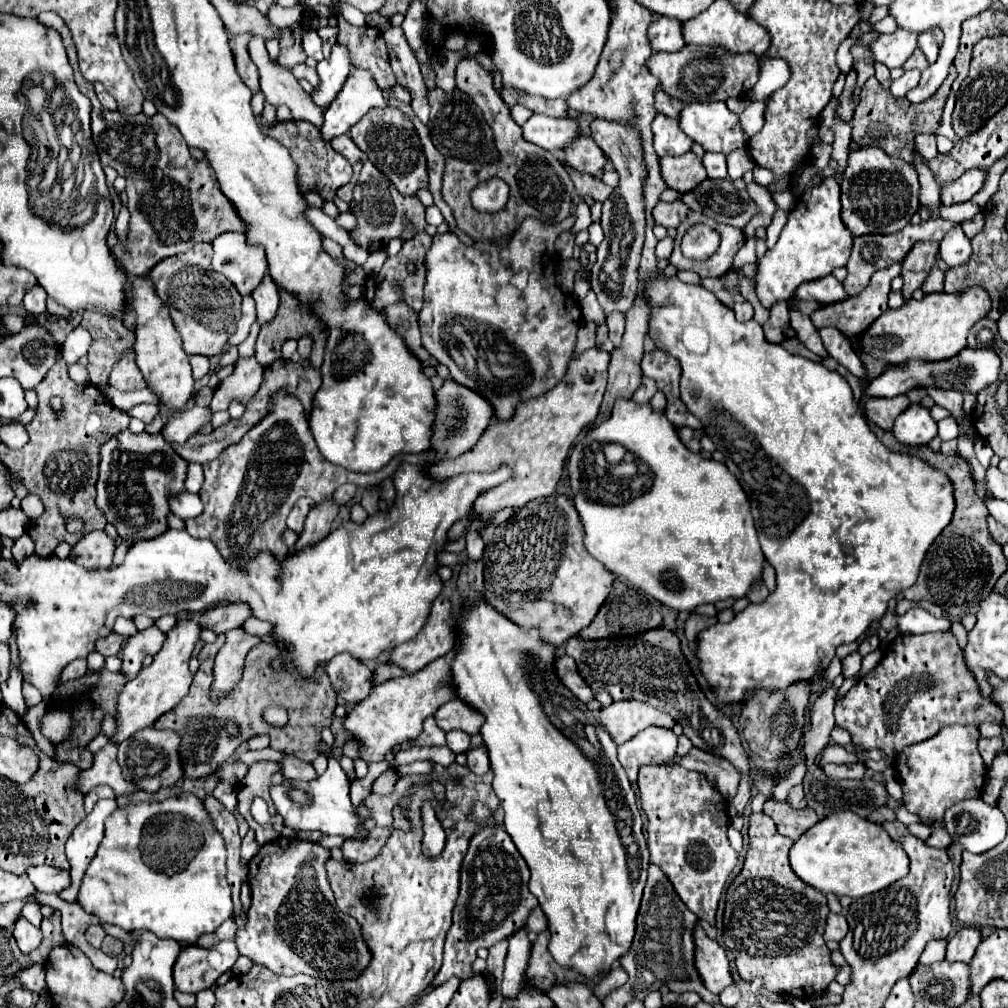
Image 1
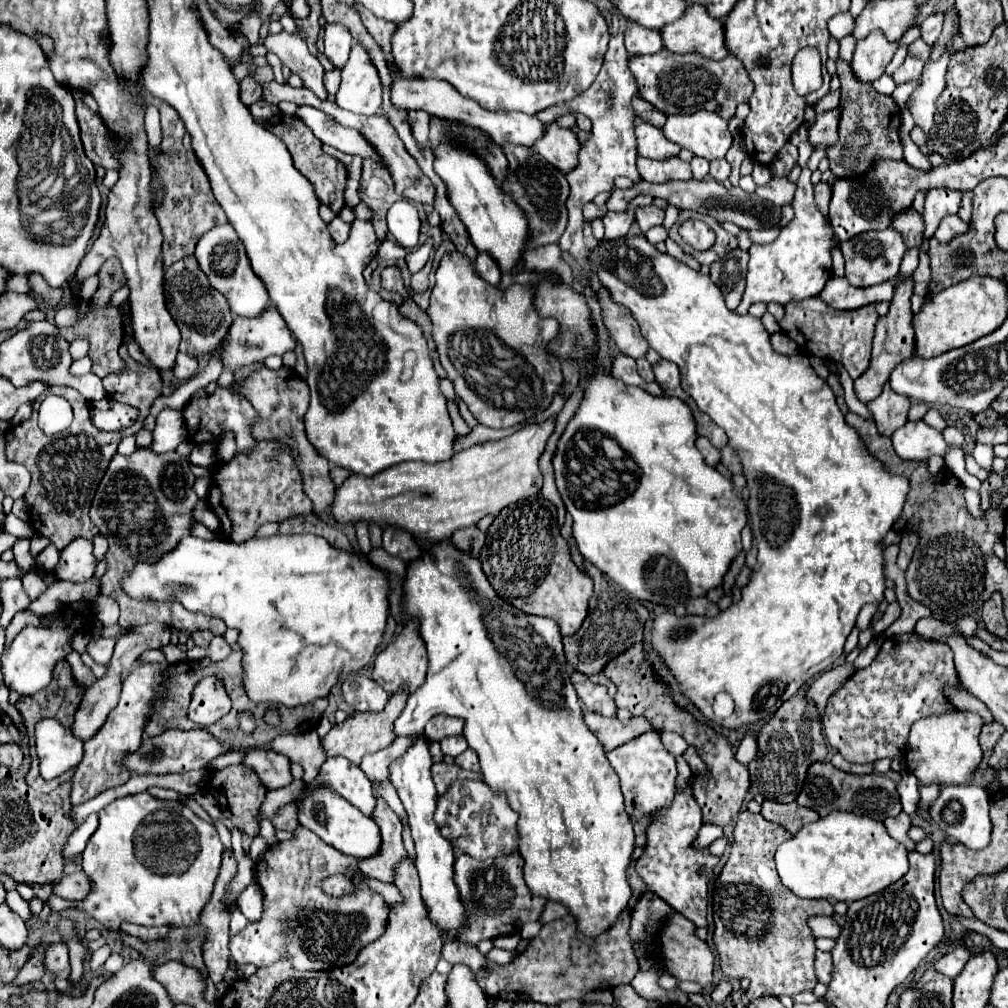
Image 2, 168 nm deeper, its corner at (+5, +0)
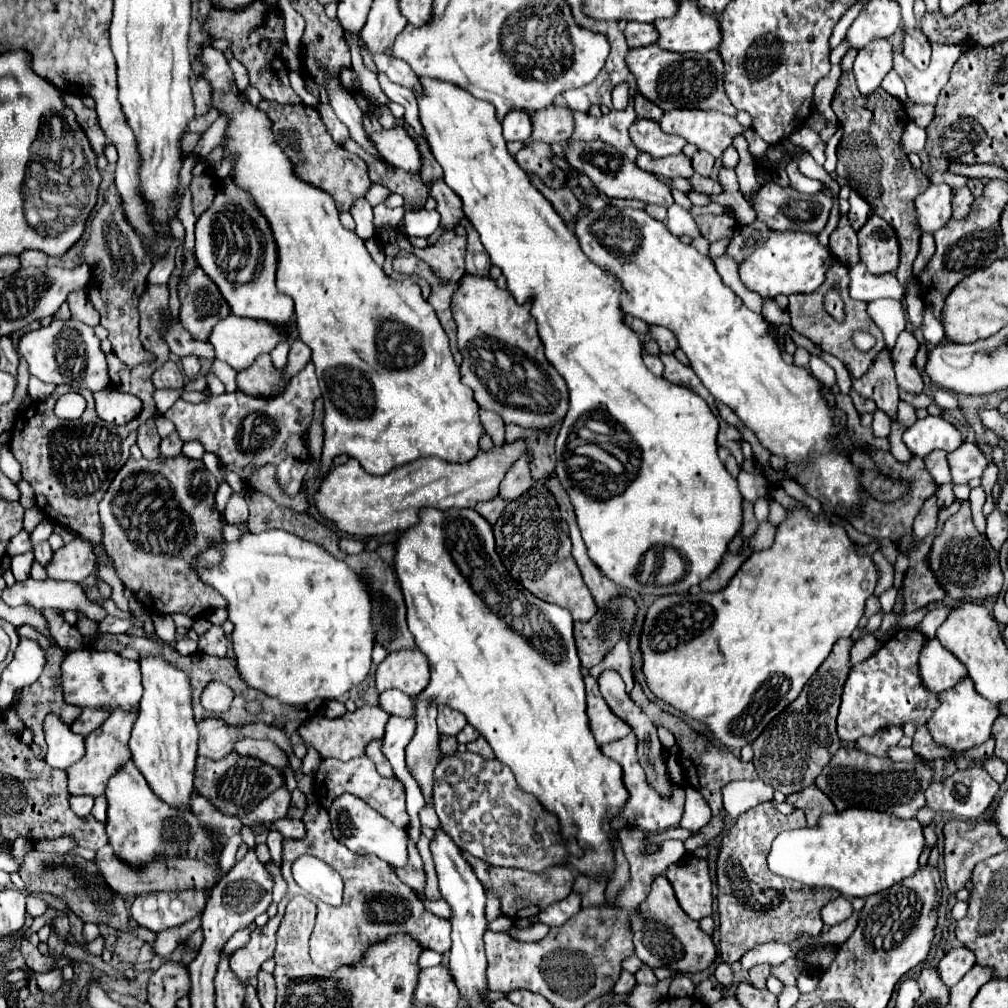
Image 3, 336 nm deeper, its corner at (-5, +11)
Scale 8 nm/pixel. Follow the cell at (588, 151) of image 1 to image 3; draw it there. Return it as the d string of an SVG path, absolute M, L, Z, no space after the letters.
M549 105L541 111L531 111L529 115L533 121L531 139L545 143L565 143L571 139L573 133L571 109Z

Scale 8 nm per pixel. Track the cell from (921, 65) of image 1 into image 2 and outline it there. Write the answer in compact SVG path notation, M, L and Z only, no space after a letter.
M921 38L915 40L915 42L909 46L909 54L915 56L915 58L919 58L919 60L923 60L923 62L929 60L929 52L931 52L931 46L927 46Z

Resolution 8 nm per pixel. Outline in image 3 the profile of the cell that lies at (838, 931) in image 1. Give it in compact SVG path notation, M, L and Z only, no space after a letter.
M837 897L833 901L829 901L823 909L821 909L821 919L825 925L837 925L845 919L849 919L853 913L853 907L851 907L851 901L845 899L845 897Z

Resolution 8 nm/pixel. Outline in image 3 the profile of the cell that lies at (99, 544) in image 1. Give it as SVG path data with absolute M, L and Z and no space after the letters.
M85 541L65 543L53 553L53 559L45 565L47 577L55 581L79 583L97 569L97 559Z

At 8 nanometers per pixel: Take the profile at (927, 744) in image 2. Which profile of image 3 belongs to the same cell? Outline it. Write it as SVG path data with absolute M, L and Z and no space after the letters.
M965 677L961 685L955 685L953 689L947 689L945 693L939 695L939 707L933 711L931 719L927 721L927 727L937 743L955 751L965 751L985 743L991 737L991 725L997 717L999 717L999 705L981 697L975 691L973 681Z

